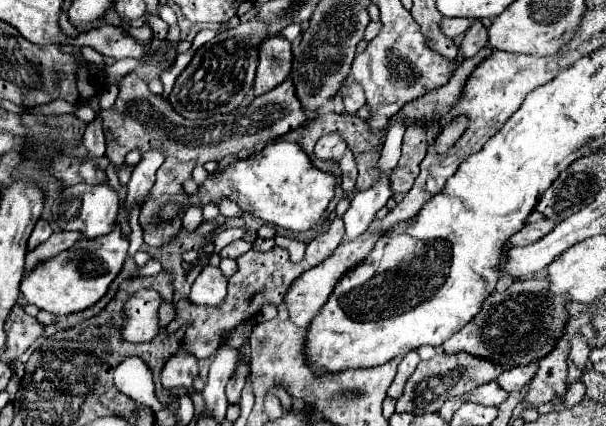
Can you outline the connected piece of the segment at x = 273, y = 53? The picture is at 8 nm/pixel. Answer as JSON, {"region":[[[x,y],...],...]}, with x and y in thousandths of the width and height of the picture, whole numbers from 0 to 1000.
{"region":[[[441,87],[427,106],[427,153],[421,171],[421,190],[414,204],[414,228],[447,214],[460,195],[467,195],[480,167],[483,129],[480,101],[467,87]]]}

